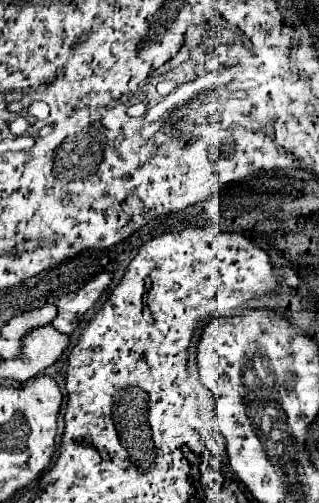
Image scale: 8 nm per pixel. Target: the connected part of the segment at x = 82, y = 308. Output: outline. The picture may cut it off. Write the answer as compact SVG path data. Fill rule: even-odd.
M100 274L96 278L92 278L86 286L82 286L76 292L70 292L66 296L62 296L56 306L58 306L58 316L52 322L52 326L64 334L72 334L78 326L78 320L96 304L96 300L100 300L108 288L112 284L112 276L110 274Z

